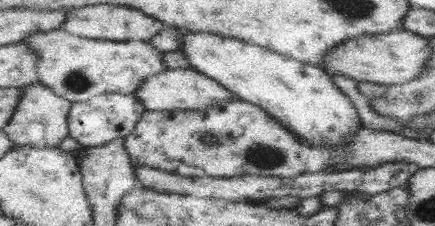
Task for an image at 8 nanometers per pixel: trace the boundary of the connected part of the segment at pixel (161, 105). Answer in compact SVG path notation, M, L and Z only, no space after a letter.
M196 68L177 70L169 69L144 81L136 95L146 109L150 111L174 111L174 110L202 110L238 100L223 83L210 78L210 76L196 70Z

